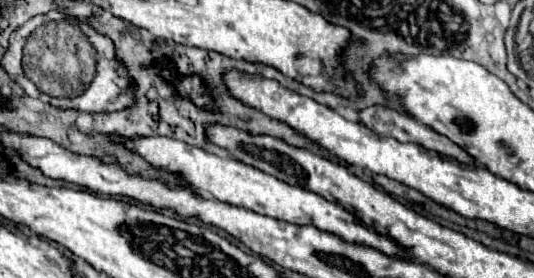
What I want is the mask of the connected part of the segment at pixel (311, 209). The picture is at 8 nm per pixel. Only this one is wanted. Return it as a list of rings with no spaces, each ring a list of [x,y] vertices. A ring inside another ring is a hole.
[[[111,134],[109,140],[113,144],[123,144],[127,150],[135,152],[137,156],[145,158],[151,166],[163,168],[171,174],[181,176],[189,188],[197,192],[211,194],[213,198],[221,202],[233,202],[233,206],[245,206],[247,210],[257,210],[259,214],[269,214],[271,218],[281,218],[285,222],[297,222],[313,224],[319,230],[329,230],[331,234],[341,234],[341,238],[349,238],[349,242],[365,242],[365,246],[377,246],[377,250],[385,250],[385,254],[401,254],[389,238],[381,238],[375,230],[369,230],[357,216],[347,212],[343,206],[337,206],[335,202],[329,202],[321,198],[319,194],[313,194],[311,190],[305,190],[301,186],[291,186],[287,182],[281,182],[249,164],[243,164],[225,150],[207,142],[202,148],[185,144],[175,138],[165,136],[133,136],[125,138],[119,134]]]

